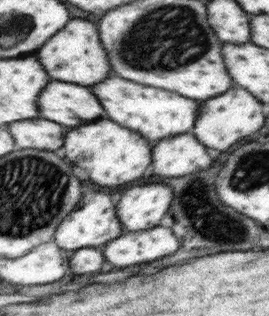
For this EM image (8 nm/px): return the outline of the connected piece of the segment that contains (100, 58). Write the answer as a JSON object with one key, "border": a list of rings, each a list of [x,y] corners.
{"border":[[[85,19],[71,21],[71,25],[67,25],[67,29],[63,29],[63,33],[55,37],[55,41],[43,45],[43,53],[39,53],[39,61],[47,65],[47,73],[51,73],[51,77],[55,77],[57,81],[71,81],[87,87],[105,81],[111,71],[107,53],[99,39],[99,31],[95,23]]]}

